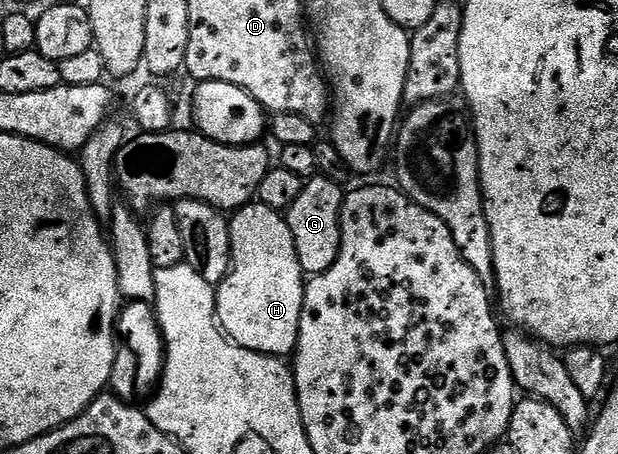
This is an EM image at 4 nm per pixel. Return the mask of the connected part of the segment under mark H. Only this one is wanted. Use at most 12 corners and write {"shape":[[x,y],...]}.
{"shape":[[260,201],[230,218],[222,333],[293,355],[306,295],[292,228]]}

